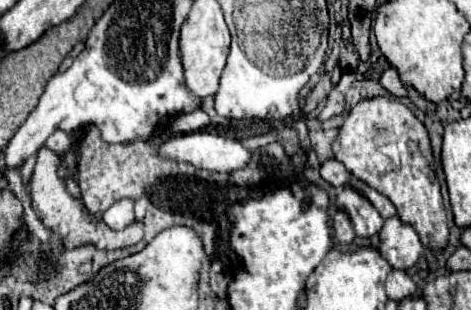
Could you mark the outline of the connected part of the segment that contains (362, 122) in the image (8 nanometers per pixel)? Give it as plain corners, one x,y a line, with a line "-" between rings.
389,97
359,101
349,111
337,139
333,141
333,155
353,177
389,197
397,207
401,221
417,229
421,243
435,249
443,249
447,245
449,229
439,181
431,181
435,165
429,133
407,105

